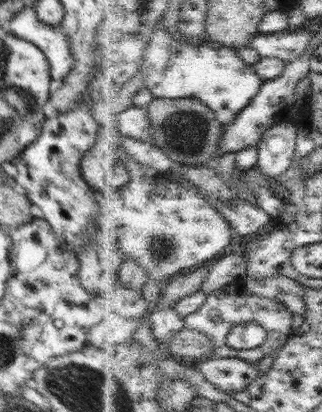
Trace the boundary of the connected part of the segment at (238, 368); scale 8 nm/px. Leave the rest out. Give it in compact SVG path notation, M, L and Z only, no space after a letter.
M239 357L211 358L197 364L207 378L220 390L227 393L243 392L248 389L261 371L259 362L253 364Z

